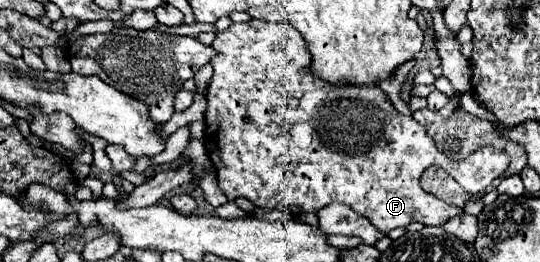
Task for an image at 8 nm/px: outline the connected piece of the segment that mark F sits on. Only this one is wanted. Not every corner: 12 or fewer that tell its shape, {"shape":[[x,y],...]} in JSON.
{"shape":[[289,23],[217,33],[205,145],[229,201],[389,233],[461,215],[505,149],[445,157]]}

